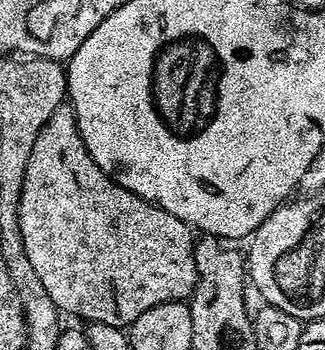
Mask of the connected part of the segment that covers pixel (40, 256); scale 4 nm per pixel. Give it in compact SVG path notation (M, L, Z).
M71 105L59 106L50 116L50 120L46 120L42 132L38 132L38 140L34 140L34 148L30 152L30 164L26 164L26 180L22 180L20 227L22 244L26 244L26 256L30 256L30 268L34 268L38 280L42 280L50 300L54 300L54 304L65 315L73 314L76 318L84 318L85 323L101 322L127 328L134 320L138 320L138 316L142 316L142 312L146 312L146 308L154 308L154 304L191 299L196 287L196 242L192 227L178 220L178 216L170 216L170 212L166 212L156 203L147 202L145 198L139 198L134 192L122 188L113 180L111 174L102 172L102 168L94 164L90 152L86 152L86 144L76 127L76 113L72 111Z

